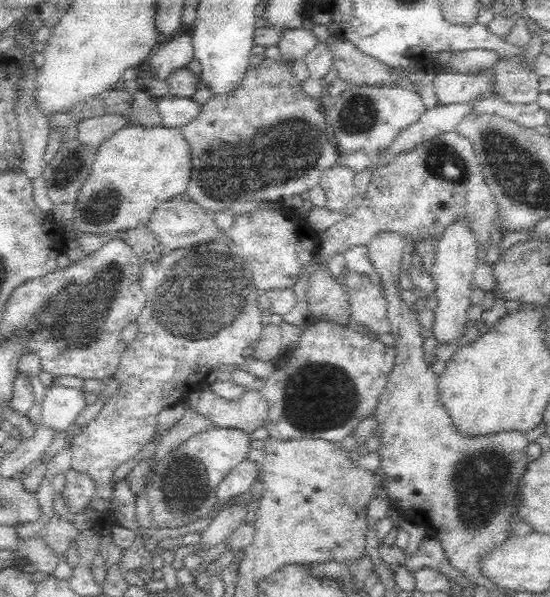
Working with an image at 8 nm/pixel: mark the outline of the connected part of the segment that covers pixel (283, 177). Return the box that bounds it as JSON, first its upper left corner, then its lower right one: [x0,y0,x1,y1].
[182,57,339,214]

